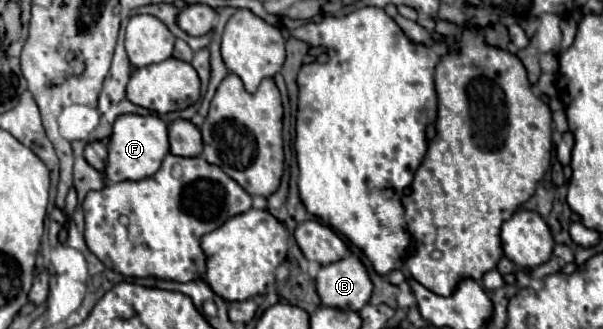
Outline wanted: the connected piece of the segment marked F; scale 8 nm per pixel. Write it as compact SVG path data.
M157 115L117 117L107 149L109 149L109 159L105 167L105 179L109 179L111 183L141 181L145 177L151 177L161 167L163 157L169 153L167 123L161 121Z

